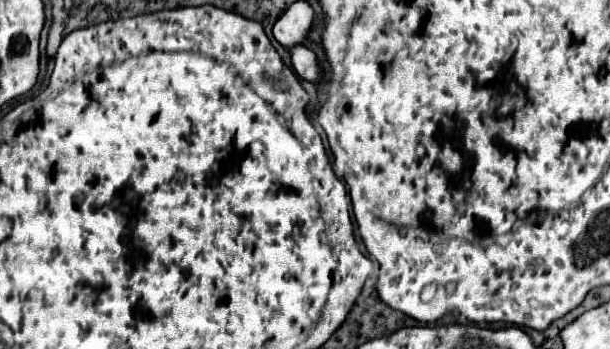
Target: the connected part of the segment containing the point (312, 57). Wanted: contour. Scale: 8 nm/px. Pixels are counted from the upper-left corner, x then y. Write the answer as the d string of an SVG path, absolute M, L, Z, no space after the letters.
M294 46L290 48L290 54L292 54L292 66L302 80L318 84L324 78L324 70L318 66L316 54L312 50L308 50L306 46Z

